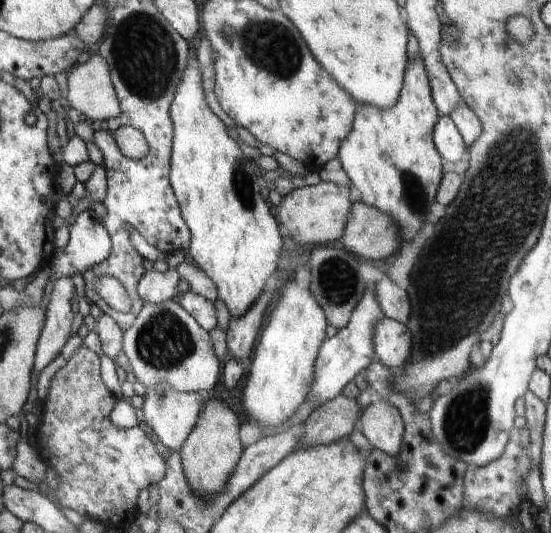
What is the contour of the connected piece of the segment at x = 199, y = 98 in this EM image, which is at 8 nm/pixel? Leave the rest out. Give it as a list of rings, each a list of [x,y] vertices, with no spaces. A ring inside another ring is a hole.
[[[196,50],[190,52],[190,60],[186,60],[186,68],[182,74],[182,90],[178,90],[178,98],[173,99],[172,185],[177,201],[182,202],[181,214],[193,238],[188,250],[195,264],[217,284],[218,299],[226,304],[230,316],[240,318],[254,306],[258,298],[261,298],[266,280],[276,272],[278,256],[282,252],[278,222],[270,214],[266,202],[262,200],[260,188],[254,184],[254,176],[244,166],[244,162],[254,162],[254,166],[258,165],[254,160],[244,156],[240,146],[226,134],[222,120],[210,110],[209,103],[206,102],[201,63],[198,61]]]

